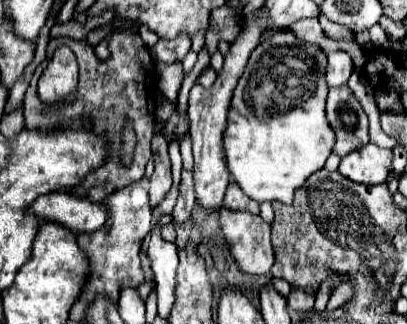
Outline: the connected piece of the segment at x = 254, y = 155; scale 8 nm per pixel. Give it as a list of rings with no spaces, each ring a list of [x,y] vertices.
[[[323,78],[315,80],[315,90],[309,94],[307,100],[301,102],[301,106],[295,106],[281,116],[257,118],[253,114],[253,126],[251,108],[243,100],[245,96],[233,94],[227,128],[223,134],[223,150],[231,178],[249,198],[257,202],[279,200],[291,204],[293,190],[303,186],[313,172],[321,170],[327,156],[331,154],[335,134],[325,118],[327,84]]]

